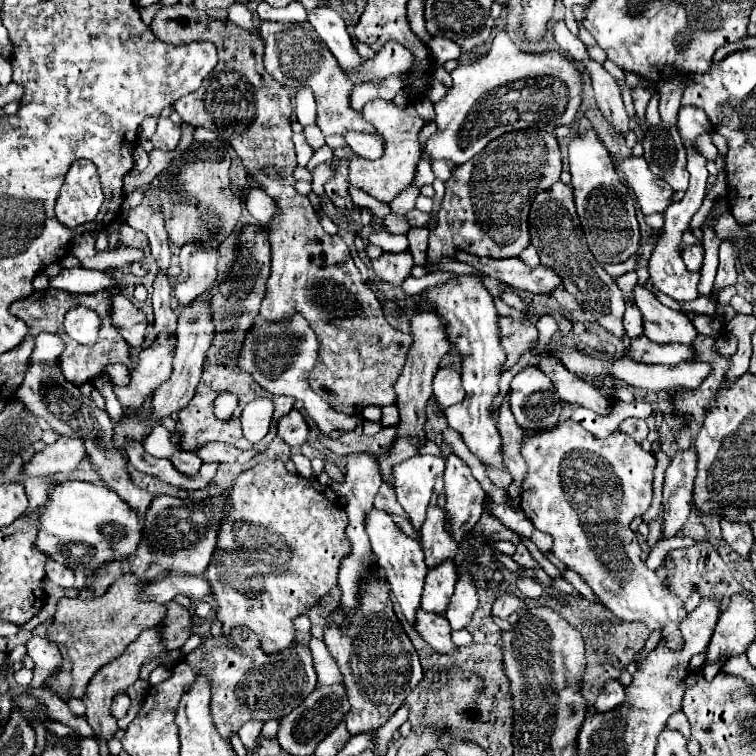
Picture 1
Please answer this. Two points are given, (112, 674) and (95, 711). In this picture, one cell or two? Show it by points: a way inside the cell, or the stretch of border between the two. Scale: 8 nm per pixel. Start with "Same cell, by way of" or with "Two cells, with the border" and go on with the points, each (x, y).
Same cell, by way of (99, 692)

